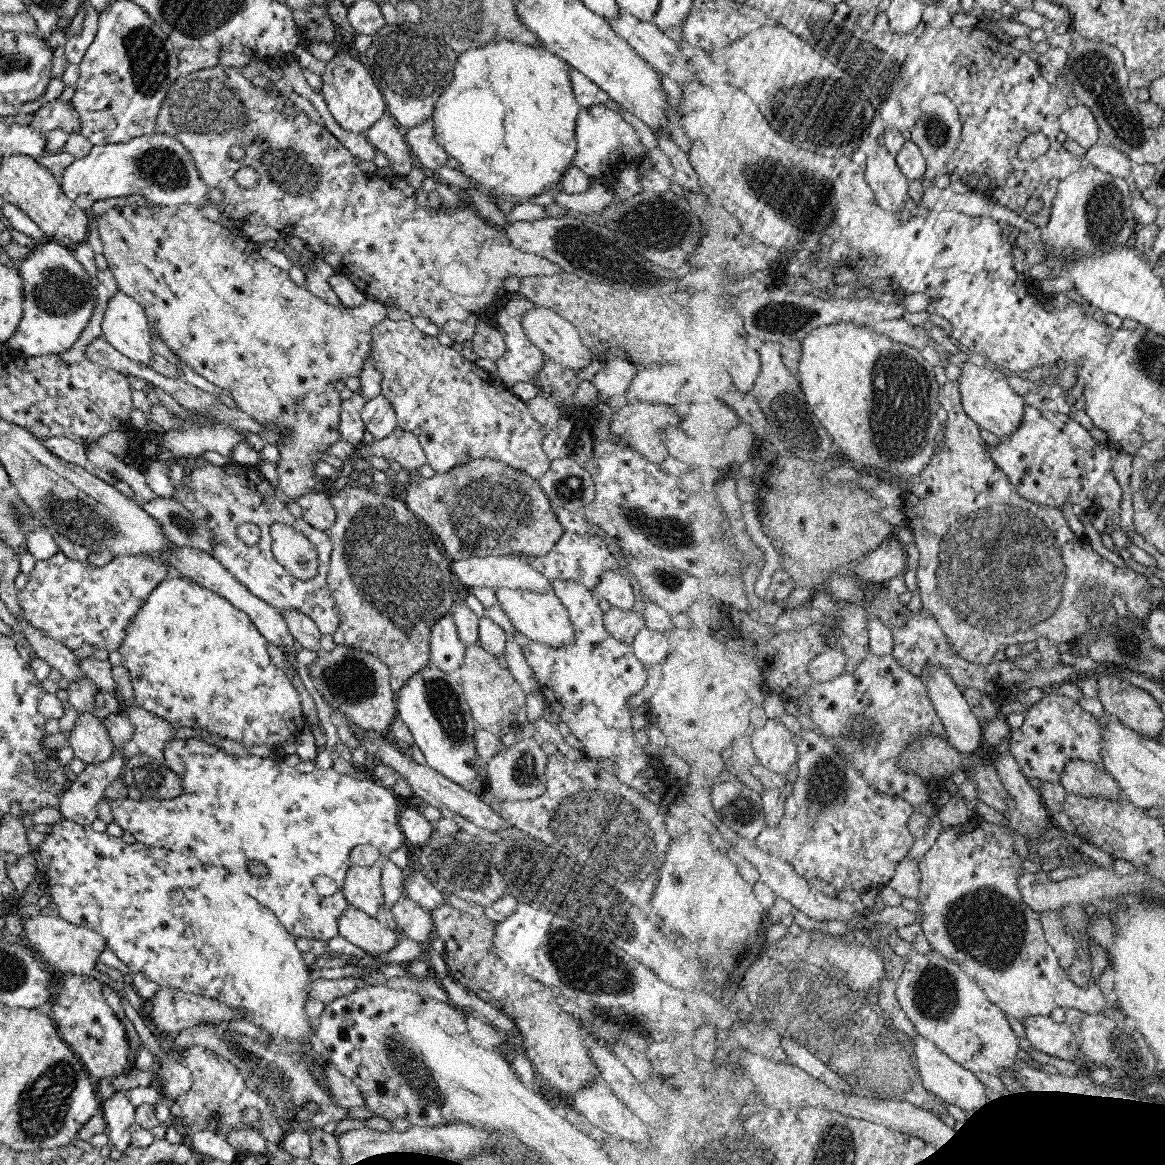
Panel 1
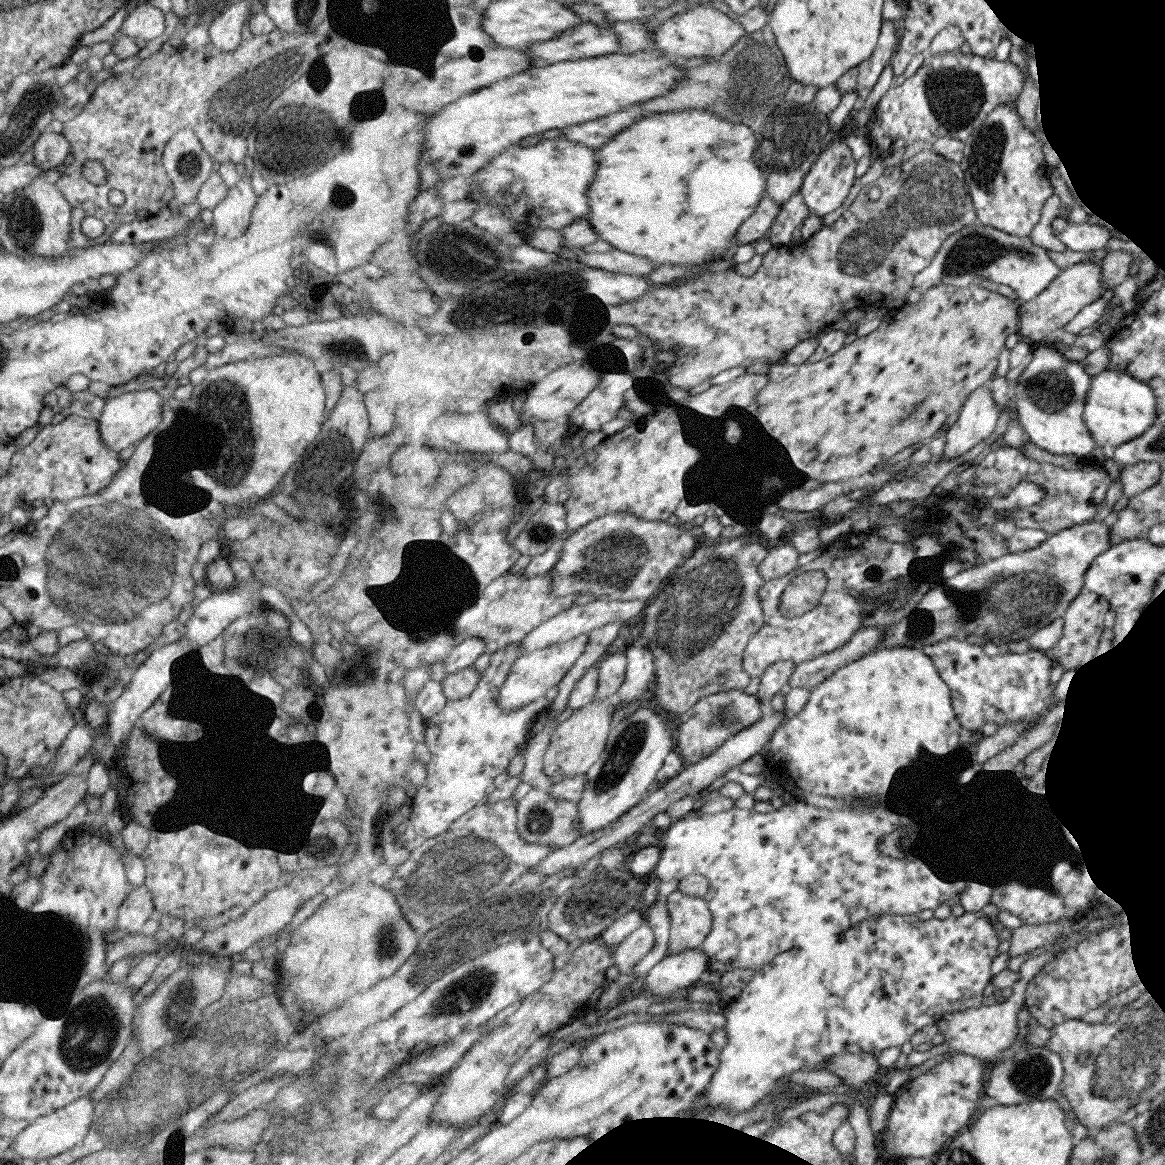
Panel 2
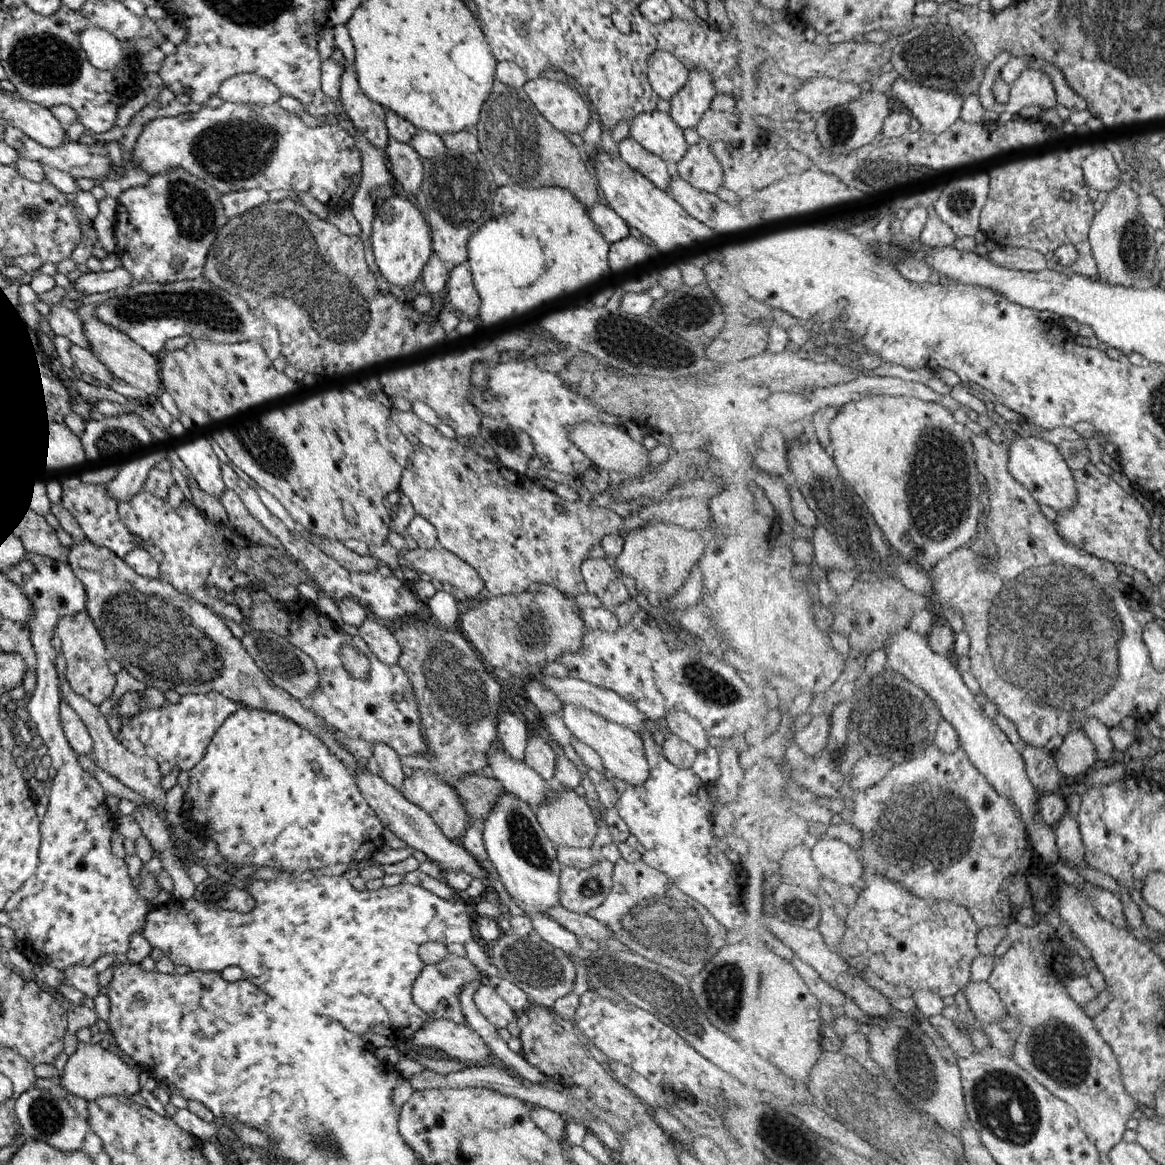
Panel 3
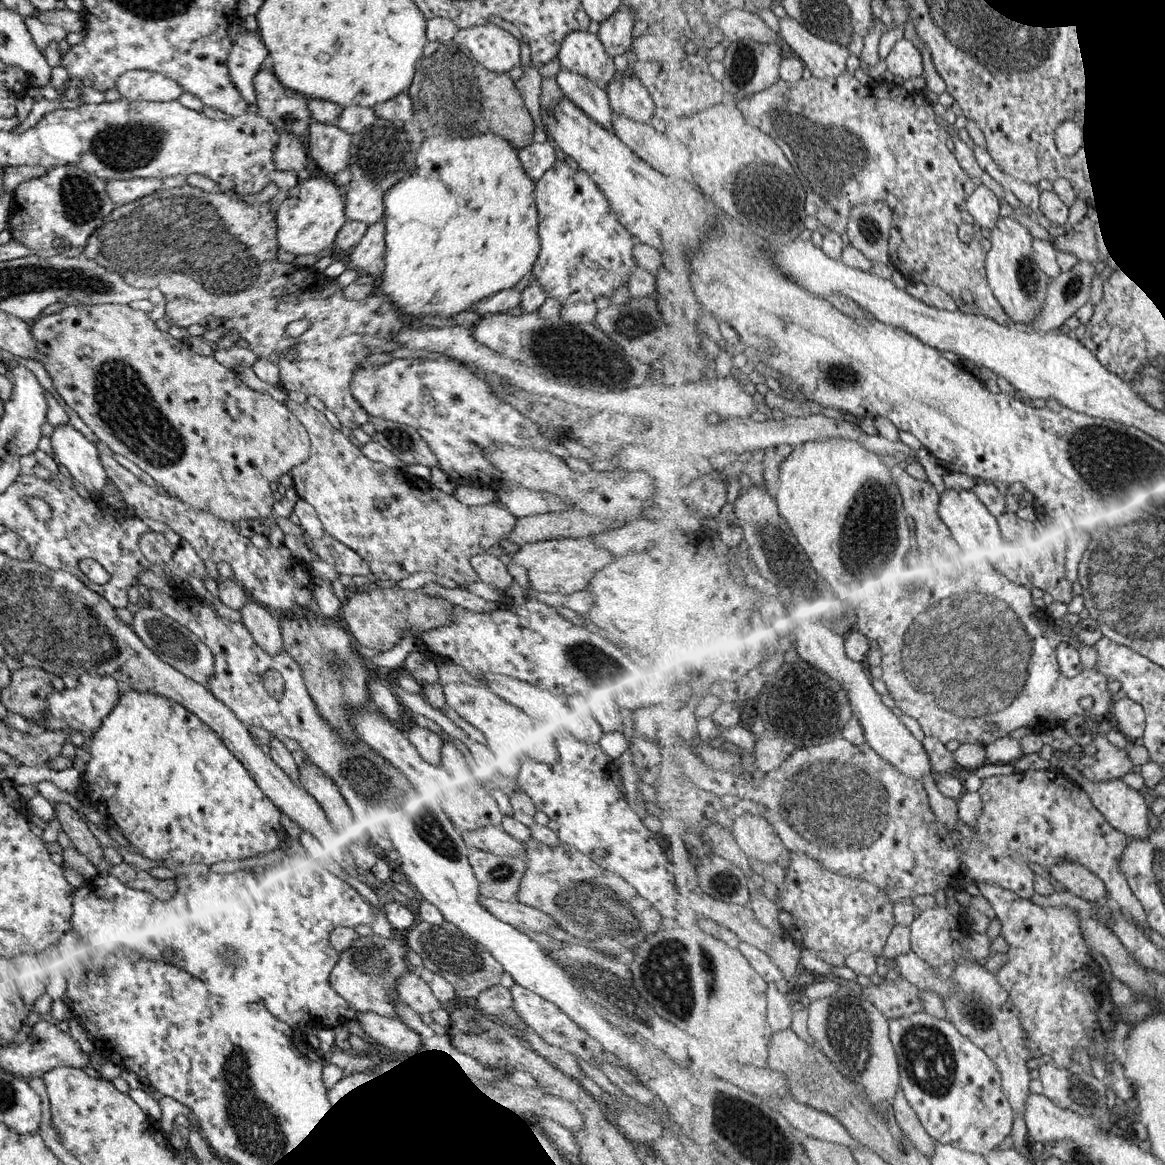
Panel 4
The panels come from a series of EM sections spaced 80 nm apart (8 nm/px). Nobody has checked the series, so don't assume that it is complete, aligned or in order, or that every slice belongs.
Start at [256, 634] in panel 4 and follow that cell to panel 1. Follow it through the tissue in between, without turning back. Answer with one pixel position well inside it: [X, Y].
[317, 508]

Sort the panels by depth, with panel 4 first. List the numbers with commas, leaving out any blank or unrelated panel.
4, 3, 2, 1

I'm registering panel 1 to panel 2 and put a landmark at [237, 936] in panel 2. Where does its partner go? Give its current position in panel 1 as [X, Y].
[808, 903]

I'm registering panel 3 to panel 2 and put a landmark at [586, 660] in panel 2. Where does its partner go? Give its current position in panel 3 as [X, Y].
[561, 731]

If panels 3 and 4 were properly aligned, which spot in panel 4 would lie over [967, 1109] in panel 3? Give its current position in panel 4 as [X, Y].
[895, 1065]

